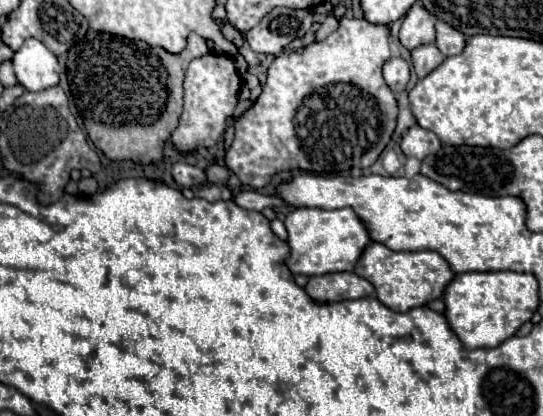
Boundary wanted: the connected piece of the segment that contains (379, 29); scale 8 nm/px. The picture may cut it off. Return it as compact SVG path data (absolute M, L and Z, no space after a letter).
M341 18L339 28L323 42L313 42L303 52L277 56L269 66L261 96L235 122L235 138L225 154L227 168L231 168L241 184L251 188L267 186L283 170L337 176L353 168L369 168L387 146L397 120L395 94L381 74L389 58L389 28L371 24L365 18Z

